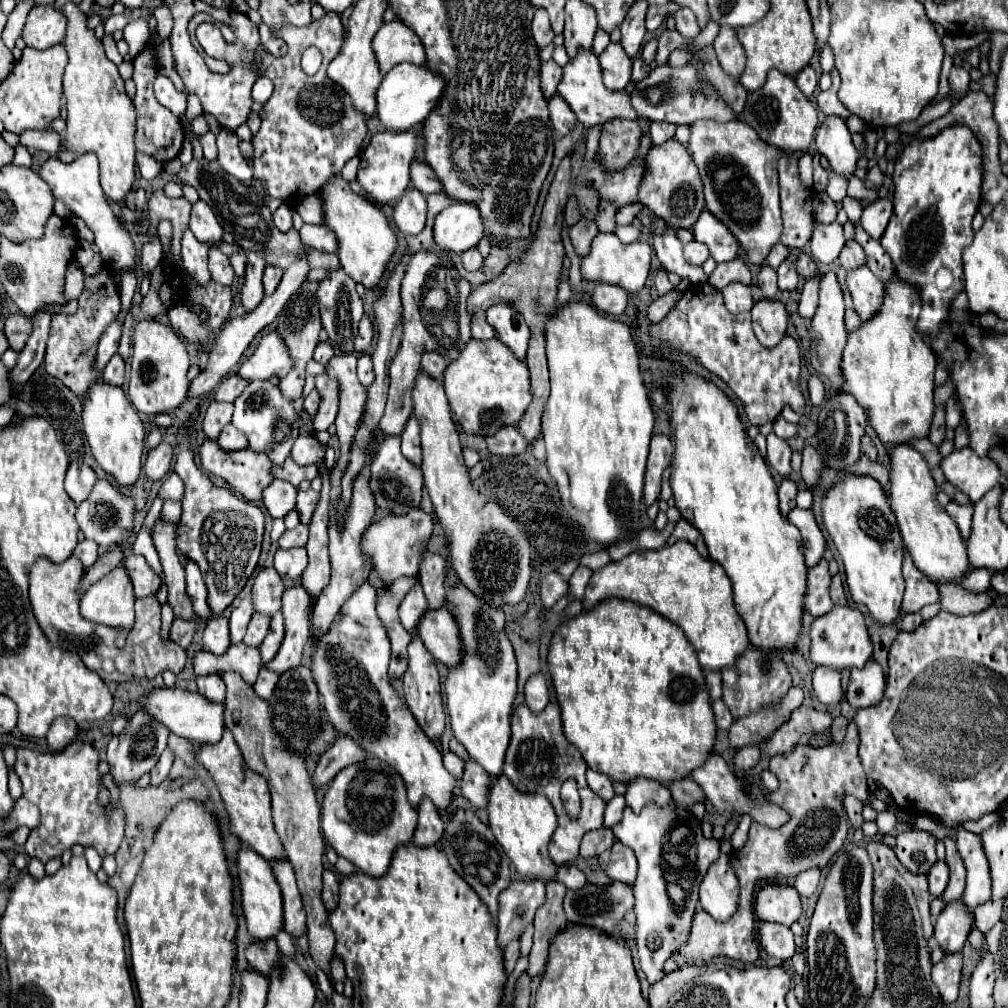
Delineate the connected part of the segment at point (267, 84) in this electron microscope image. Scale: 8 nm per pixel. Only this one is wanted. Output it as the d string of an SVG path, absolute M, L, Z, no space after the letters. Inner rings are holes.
M260 77L252 89L252 97L258 103L266 103L272 97L272 81L268 77Z

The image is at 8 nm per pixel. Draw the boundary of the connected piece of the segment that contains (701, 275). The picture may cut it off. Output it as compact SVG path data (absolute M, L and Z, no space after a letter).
M666 223L666 233L664 235L656 235L654 233L654 243L652 243L656 257L660 259L662 267L668 271L678 273L680 278L686 278L693 284L706 283L708 276L702 271L702 267L698 265L690 265L684 255L682 255L682 243L676 237L676 229L670 227Z

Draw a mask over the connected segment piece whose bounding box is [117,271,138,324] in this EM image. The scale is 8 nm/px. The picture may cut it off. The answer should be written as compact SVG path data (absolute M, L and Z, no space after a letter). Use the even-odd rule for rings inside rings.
M121 271L121 274L120 300L122 309L117 320L123 324L125 316L131 308L133 296L138 288L138 280L133 273Z

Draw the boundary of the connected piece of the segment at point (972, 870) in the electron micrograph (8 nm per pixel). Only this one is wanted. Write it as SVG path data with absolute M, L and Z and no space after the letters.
M958 831L956 837L956 847L966 863L968 871L968 881L966 881L966 891L962 895L962 901L970 907L976 909L978 905L990 901L990 871L988 871L988 859L982 849L982 841L976 833Z

